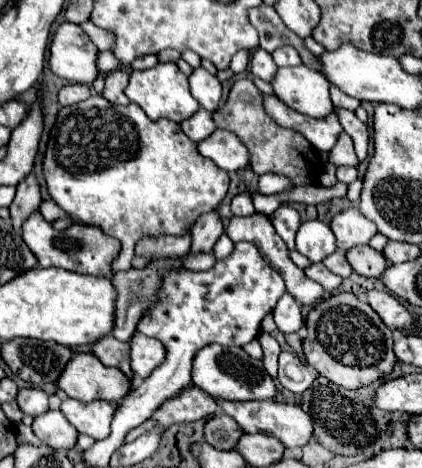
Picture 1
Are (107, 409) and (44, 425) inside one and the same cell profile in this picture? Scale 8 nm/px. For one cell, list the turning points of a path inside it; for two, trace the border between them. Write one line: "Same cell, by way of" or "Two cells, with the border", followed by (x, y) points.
Two cells, with the border (60, 409), (63, 413), (63, 416), (65, 416), (65, 418), (67, 418), (67, 420), (77, 429), (77, 432), (79, 432), (79, 434)

